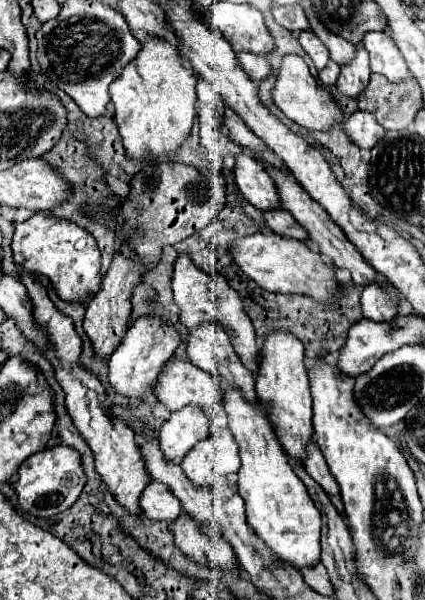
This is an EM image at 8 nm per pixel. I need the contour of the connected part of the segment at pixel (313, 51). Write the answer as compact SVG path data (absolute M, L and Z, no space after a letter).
M312 30L300 32L298 40L300 40L302 48L306 50L306 54L312 58L316 70L320 70L328 64L328 48L320 42L320 38L316 38L316 34L312 34Z

